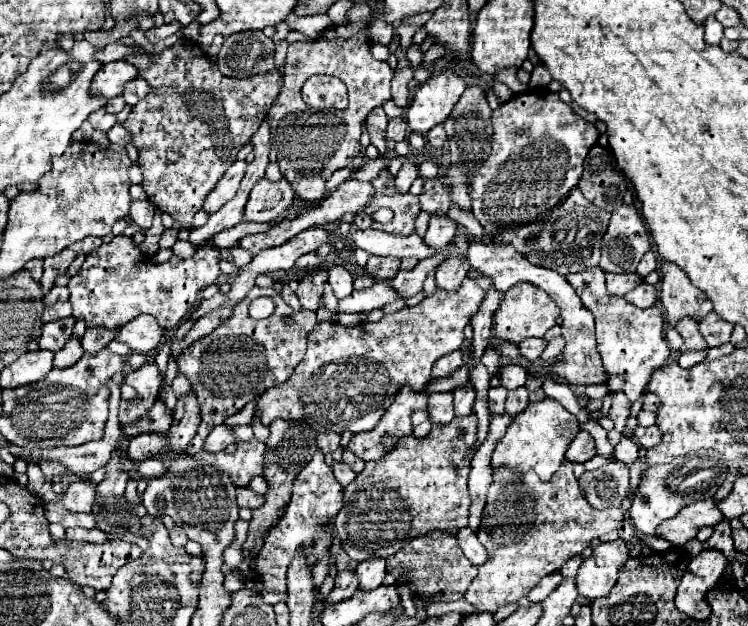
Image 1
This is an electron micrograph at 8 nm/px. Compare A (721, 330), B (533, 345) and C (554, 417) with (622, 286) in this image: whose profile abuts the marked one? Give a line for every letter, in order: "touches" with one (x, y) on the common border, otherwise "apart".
A: apart
B: apart
C: apart

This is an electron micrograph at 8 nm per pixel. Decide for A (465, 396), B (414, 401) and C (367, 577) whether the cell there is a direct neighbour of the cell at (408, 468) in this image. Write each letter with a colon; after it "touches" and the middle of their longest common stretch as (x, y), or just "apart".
A: touches (464, 416)
B: touches (390, 450)
C: touches (371, 558)

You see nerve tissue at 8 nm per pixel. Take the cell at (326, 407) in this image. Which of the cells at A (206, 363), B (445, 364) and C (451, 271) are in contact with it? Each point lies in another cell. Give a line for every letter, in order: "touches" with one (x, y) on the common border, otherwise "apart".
A: touches (295, 365)
B: touches (442, 356)
C: touches (453, 289)

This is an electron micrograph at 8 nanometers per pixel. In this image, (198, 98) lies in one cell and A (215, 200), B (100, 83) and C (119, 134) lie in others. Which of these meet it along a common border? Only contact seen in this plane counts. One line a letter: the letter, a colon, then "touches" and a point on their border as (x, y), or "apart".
A: touches (216, 182)
B: touches (132, 65)
C: touches (128, 132)

